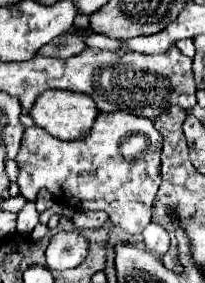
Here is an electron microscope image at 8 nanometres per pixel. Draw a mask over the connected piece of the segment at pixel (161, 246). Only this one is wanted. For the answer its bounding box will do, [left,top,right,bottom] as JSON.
[142,224,170,256]

